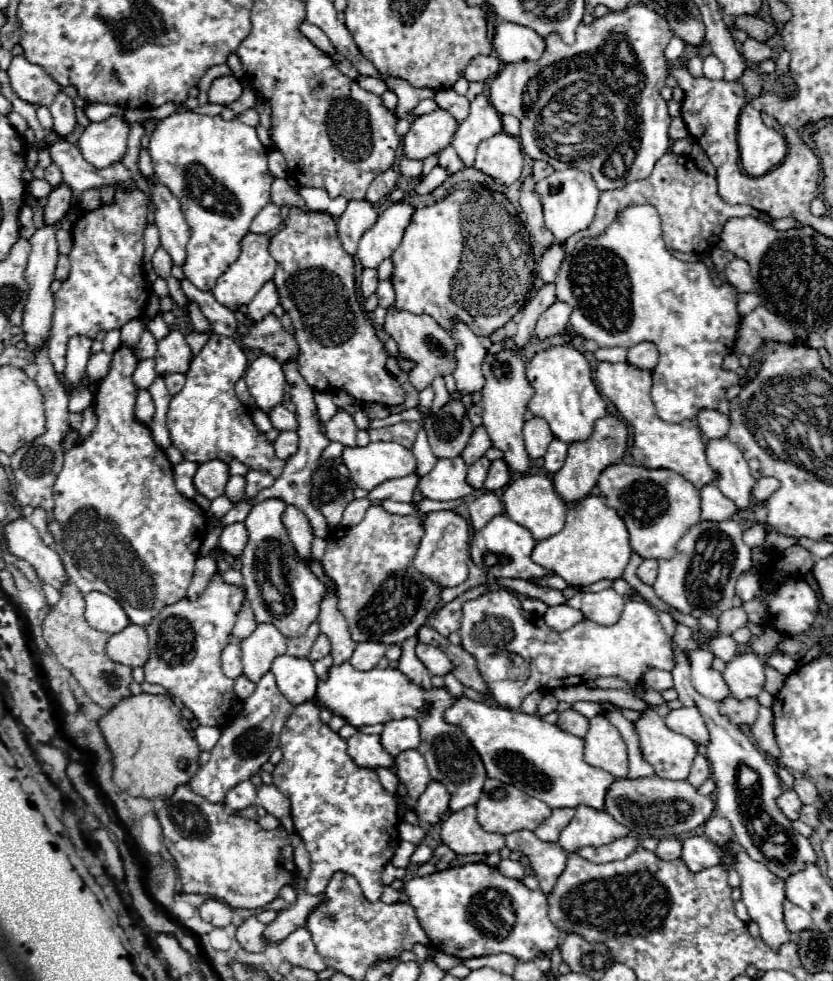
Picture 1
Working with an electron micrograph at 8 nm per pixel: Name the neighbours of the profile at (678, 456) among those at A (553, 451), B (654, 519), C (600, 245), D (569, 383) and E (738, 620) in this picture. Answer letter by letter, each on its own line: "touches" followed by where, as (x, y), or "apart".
A: apart
B: touches (673, 471)
C: touches (656, 409)
D: touches (598, 387)
E: apart

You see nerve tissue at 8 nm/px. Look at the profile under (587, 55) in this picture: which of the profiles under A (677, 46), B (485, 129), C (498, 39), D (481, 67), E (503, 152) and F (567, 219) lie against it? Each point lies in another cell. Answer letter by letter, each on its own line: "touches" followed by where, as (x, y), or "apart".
A: touches (665, 50)
B: touches (491, 104)
C: touches (529, 59)
D: touches (495, 74)
E: touches (520, 146)
F: touches (582, 171)

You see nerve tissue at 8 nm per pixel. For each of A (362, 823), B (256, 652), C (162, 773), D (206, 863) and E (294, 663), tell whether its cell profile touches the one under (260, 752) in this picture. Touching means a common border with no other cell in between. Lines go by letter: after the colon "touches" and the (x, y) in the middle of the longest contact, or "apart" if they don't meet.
A: touches (283, 726)
B: touches (262, 675)
C: touches (193, 774)
D: touches (203, 797)
E: touches (279, 689)

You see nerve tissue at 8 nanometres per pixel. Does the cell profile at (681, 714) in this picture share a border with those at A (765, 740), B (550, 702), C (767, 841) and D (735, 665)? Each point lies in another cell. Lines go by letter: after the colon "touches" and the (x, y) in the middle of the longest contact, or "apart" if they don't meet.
A: apart
B: apart
C: touches (703, 721)
D: apart

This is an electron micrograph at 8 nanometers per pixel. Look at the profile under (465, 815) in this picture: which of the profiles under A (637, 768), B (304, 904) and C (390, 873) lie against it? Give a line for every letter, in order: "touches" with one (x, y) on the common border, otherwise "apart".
A: apart
B: apart
C: apart

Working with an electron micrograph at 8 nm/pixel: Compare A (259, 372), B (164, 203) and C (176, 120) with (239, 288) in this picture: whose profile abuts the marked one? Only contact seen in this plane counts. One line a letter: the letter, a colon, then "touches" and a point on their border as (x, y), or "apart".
A: apart
B: apart
C: touches (231, 262)

